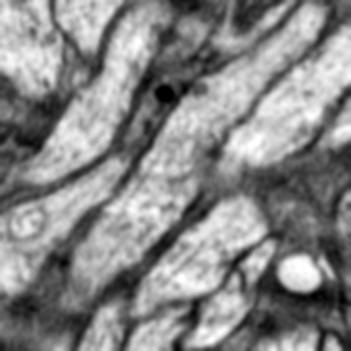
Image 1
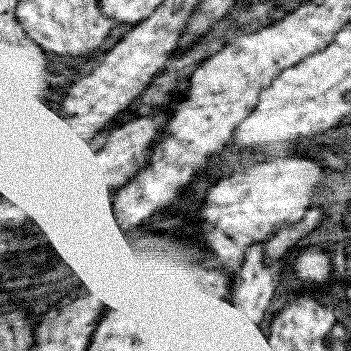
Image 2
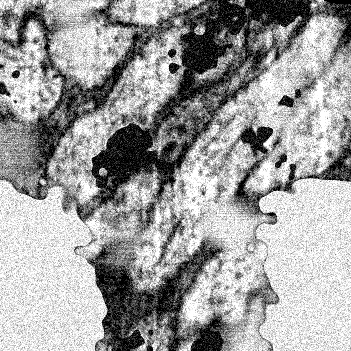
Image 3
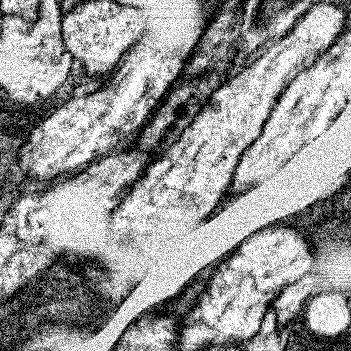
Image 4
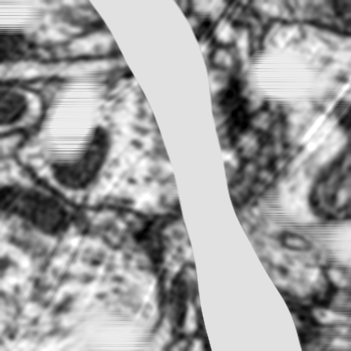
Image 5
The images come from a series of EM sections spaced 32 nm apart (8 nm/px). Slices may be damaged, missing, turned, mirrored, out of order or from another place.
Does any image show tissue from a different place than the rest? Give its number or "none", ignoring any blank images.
5

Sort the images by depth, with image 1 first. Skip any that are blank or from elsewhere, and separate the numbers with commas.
1, 4, 3, 2

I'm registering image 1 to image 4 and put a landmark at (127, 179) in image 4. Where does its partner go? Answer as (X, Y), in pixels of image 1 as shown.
(124, 172)

